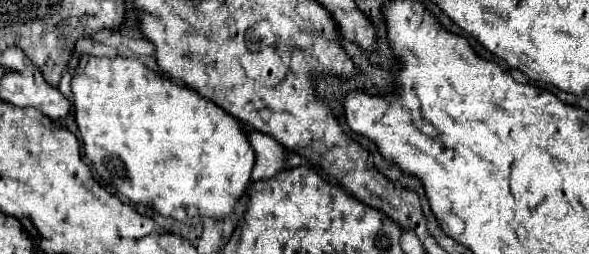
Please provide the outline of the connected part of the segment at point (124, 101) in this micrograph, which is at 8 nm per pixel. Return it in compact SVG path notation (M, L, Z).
M88 57L84 71L72 77L74 113L82 131L84 155L92 161L104 185L132 203L146 203L162 217L201 226L204 219L224 221L250 185L254 149L238 119L164 75L154 73L138 59Z

